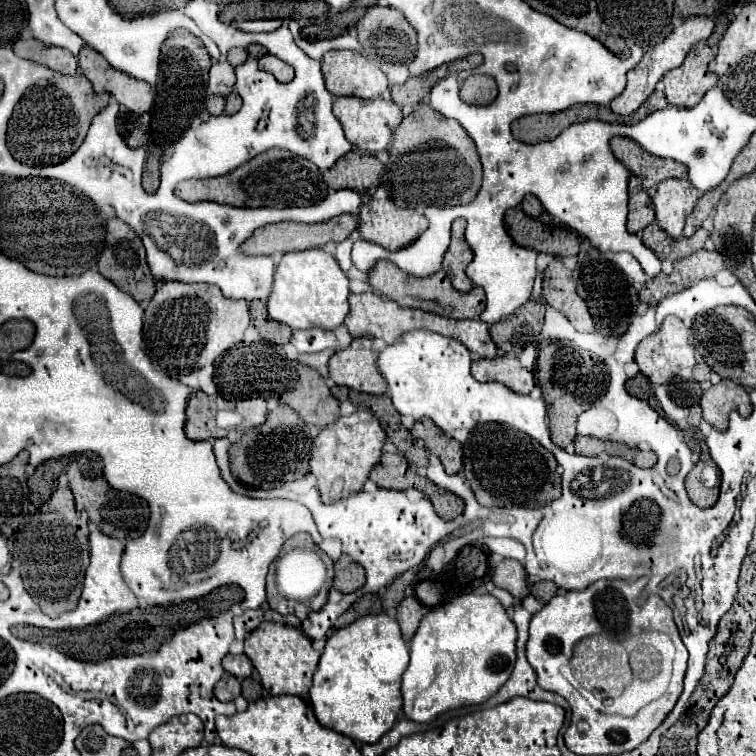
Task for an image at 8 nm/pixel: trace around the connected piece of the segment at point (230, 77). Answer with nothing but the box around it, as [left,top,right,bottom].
[208,60,236,96]

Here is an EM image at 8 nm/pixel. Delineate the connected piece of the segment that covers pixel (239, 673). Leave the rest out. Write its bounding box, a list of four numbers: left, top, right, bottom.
[222,654,252,678]

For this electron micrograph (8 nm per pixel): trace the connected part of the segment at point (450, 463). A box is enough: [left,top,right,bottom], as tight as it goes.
[412,418,462,474]

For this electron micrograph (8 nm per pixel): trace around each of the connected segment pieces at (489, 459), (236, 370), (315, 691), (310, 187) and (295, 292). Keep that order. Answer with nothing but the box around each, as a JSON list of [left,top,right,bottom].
[[462,422,562,508],[214,342,340,428],[310,612,408,742],[176,150,326,206],[268,248,350,330]]

